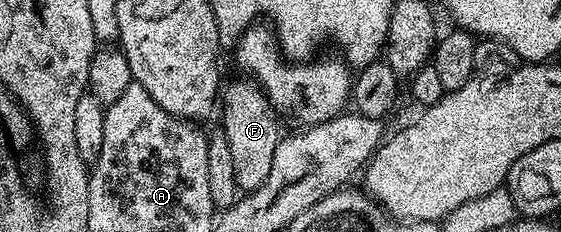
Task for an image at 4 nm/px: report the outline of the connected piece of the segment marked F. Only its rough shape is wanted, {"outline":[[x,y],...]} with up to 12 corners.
{"outline":[[254,80],[222,87],[240,191],[261,188],[280,115]]}

